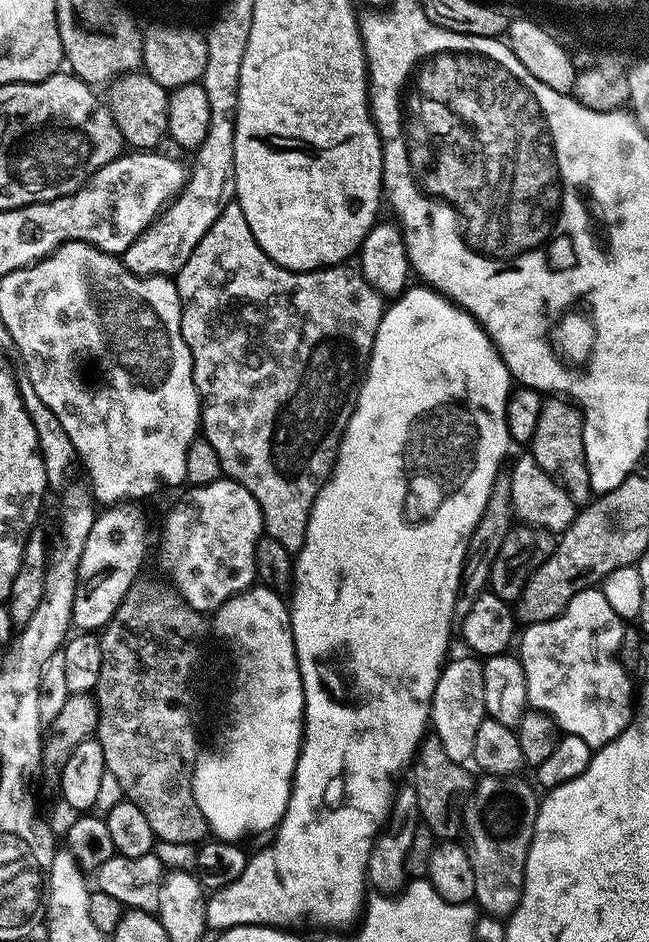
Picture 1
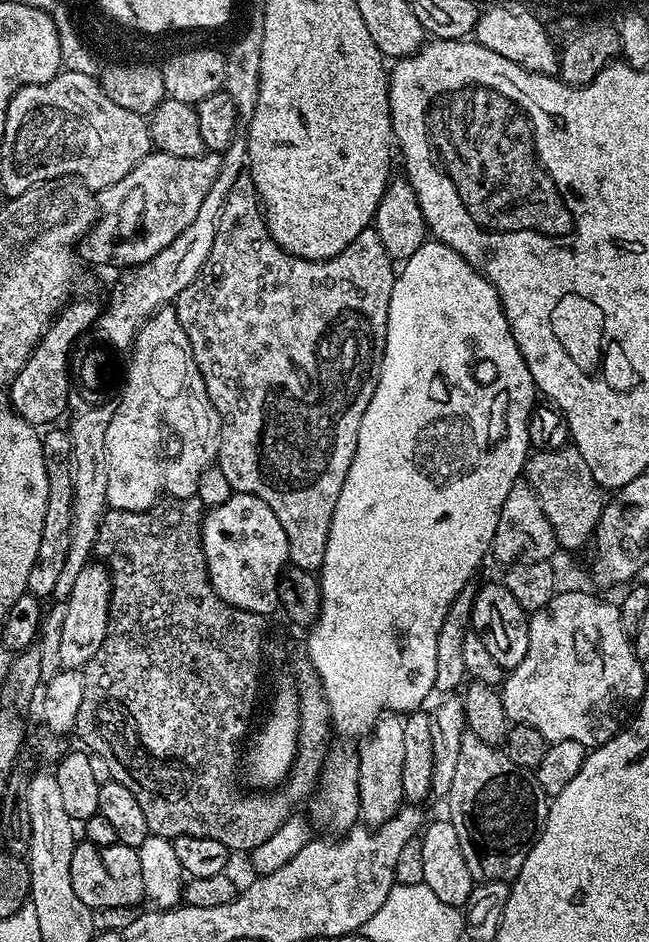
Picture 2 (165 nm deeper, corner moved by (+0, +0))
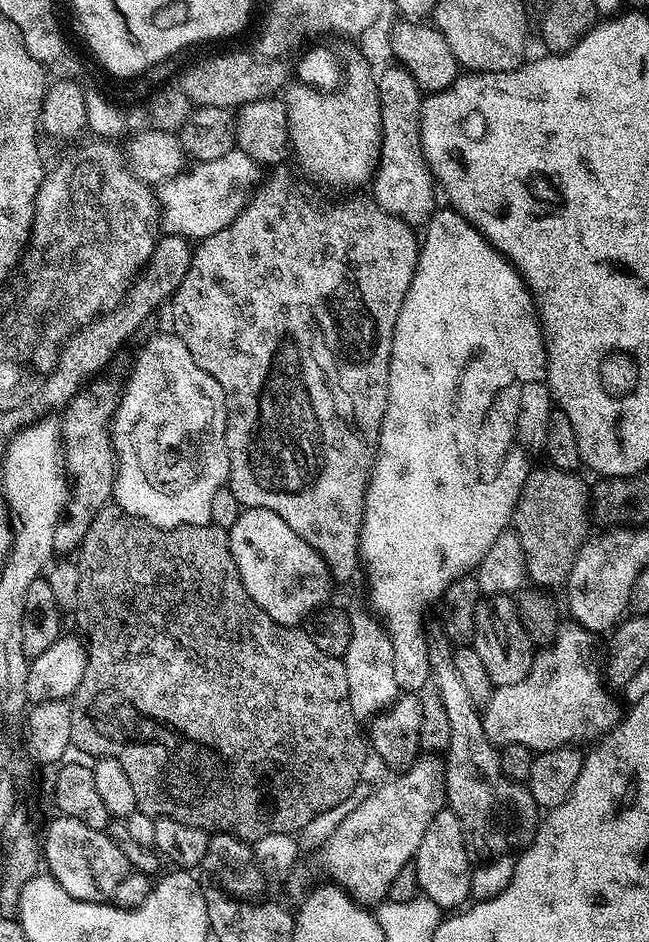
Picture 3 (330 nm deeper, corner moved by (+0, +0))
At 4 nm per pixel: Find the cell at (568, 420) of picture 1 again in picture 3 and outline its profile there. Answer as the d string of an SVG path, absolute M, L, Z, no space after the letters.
M551 466L533 467L520 491L516 510L512 513L511 527L516 537L522 542L522 550L528 563L528 580L533 585L545 590L556 590L556 587L567 585L568 575L578 558L580 548L590 535L588 516L590 520L590 488L579 480L576 472L558 470Z

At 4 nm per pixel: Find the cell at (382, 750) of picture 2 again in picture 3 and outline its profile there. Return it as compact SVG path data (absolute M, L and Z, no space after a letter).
M365 612L351 613L350 646L342 658L346 666L346 682L352 713L361 722L367 721L367 716L369 718L379 716L402 692L394 678L394 650L388 634L381 623L372 624L373 617Z

